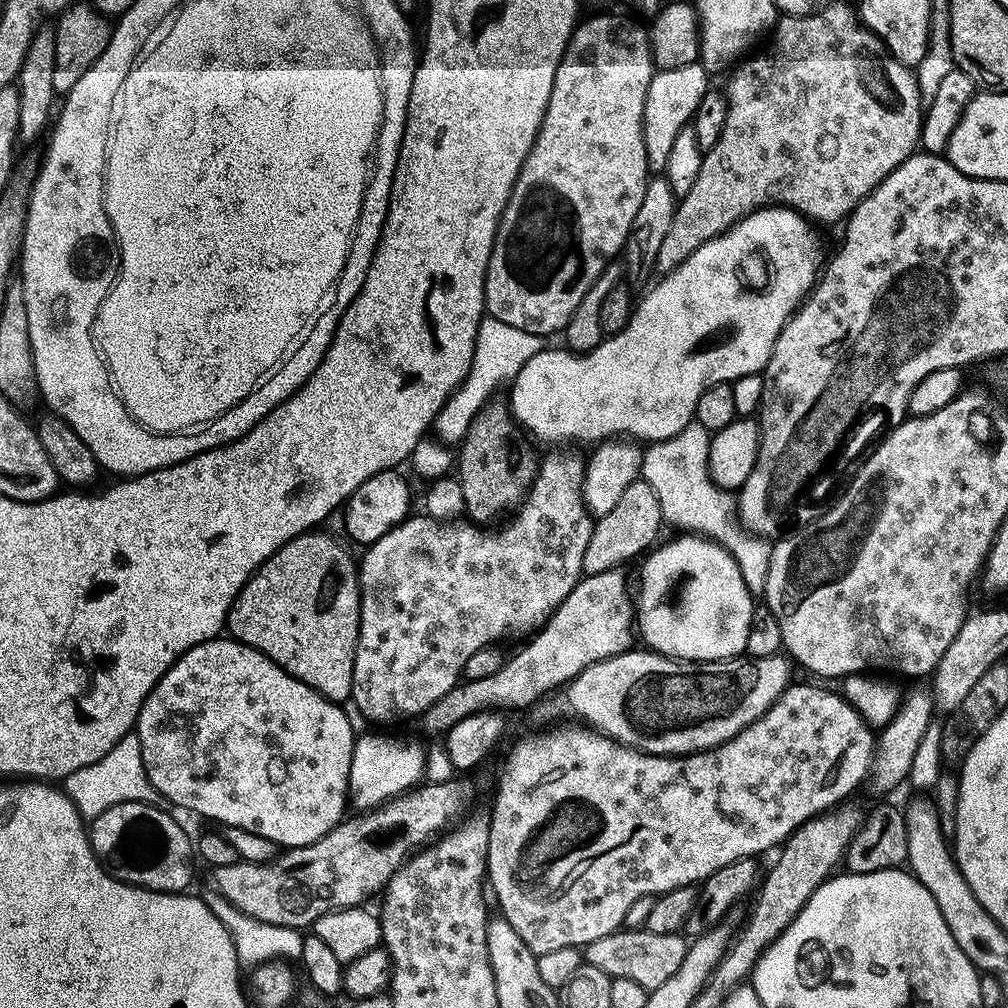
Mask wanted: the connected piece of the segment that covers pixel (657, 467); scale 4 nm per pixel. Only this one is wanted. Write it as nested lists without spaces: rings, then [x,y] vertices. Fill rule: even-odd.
[[[695,422],[687,424],[674,438],[658,440],[649,443],[643,449],[644,462],[642,479],[658,494],[658,506],[662,506],[662,518],[665,525],[687,530],[692,534],[707,536],[721,544],[724,549],[732,553],[734,562],[738,562],[738,570],[742,570],[742,578],[746,582],[749,592],[753,594],[763,593],[766,586],[766,574],[770,570],[770,554],[772,553],[769,541],[759,536],[753,536],[745,532],[740,526],[736,511],[737,497],[727,488],[719,488],[710,478],[708,469],[708,442],[710,434],[703,426]]]

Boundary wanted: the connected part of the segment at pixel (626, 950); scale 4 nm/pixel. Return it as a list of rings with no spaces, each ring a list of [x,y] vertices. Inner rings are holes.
[[[617,930],[606,934],[606,938],[594,938],[594,942],[585,944],[583,959],[612,978],[630,978],[638,986],[646,989],[657,988],[675,974],[686,958],[689,941],[680,932],[674,934],[650,934],[643,930],[624,932]]]

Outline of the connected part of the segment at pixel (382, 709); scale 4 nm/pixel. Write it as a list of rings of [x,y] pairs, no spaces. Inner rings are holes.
[[[552,450],[548,457],[539,461],[534,482],[528,488],[528,495],[520,505],[511,513],[509,522],[505,528],[497,532],[488,526],[481,526],[475,522],[460,524],[462,522],[445,522],[436,520],[427,514],[413,515],[404,520],[390,534],[378,538],[378,542],[367,545],[363,549],[364,557],[358,560],[360,573],[360,633],[358,634],[358,646],[354,658],[354,678],[352,679],[351,703],[356,703],[356,708],[368,720],[377,720],[380,724],[392,724],[403,716],[416,716],[427,713],[438,698],[442,698],[448,691],[461,683],[466,661],[470,654],[478,654],[478,650],[495,645],[496,640],[508,636],[511,632],[535,633],[544,625],[545,620],[552,617],[552,612],[574,590],[574,586],[584,575],[584,559],[586,558],[586,546],[590,546],[590,534],[594,525],[594,517],[584,504],[583,478],[585,470],[585,457],[580,457],[572,450]]]

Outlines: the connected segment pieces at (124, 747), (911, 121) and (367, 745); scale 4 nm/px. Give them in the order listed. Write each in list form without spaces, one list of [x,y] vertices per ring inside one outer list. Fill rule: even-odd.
[[[132,732],[122,737],[113,750],[108,751],[98,762],[68,776],[64,781],[64,791],[74,802],[81,816],[88,820],[97,817],[110,806],[124,801],[140,801],[164,811],[173,809],[172,803],[158,794],[158,790],[155,790],[150,782],[142,762],[140,739]]]
[[[827,4],[814,12],[807,12],[805,16],[781,15],[770,32],[772,41],[769,42],[768,49],[758,53],[757,56],[749,55],[731,69],[732,77],[729,78],[728,90],[726,89],[728,113],[725,125],[722,126],[721,136],[713,148],[704,153],[702,170],[698,170],[698,179],[694,181],[694,186],[690,186],[690,194],[679,197],[674,222],[670,222],[670,230],[662,241],[661,249],[658,250],[655,267],[657,273],[672,272],[682,262],[686,262],[686,258],[690,258],[690,254],[694,254],[698,246],[710,242],[715,236],[720,236],[733,228],[741,218],[757,212],[760,208],[769,206],[793,208],[795,212],[807,216],[809,221],[817,225],[834,224],[840,219],[843,221],[875,190],[877,184],[882,183],[899,164],[906,162],[906,158],[910,158],[917,151],[920,143],[920,127],[924,124],[926,111],[917,73],[909,65],[895,60],[892,53],[884,47],[884,43],[865,24],[860,23],[857,9],[853,5],[851,8],[848,4]]]
[[[386,734],[359,735],[351,758],[348,796],[351,807],[368,811],[419,785],[426,769],[426,750],[421,744],[406,742]]]

